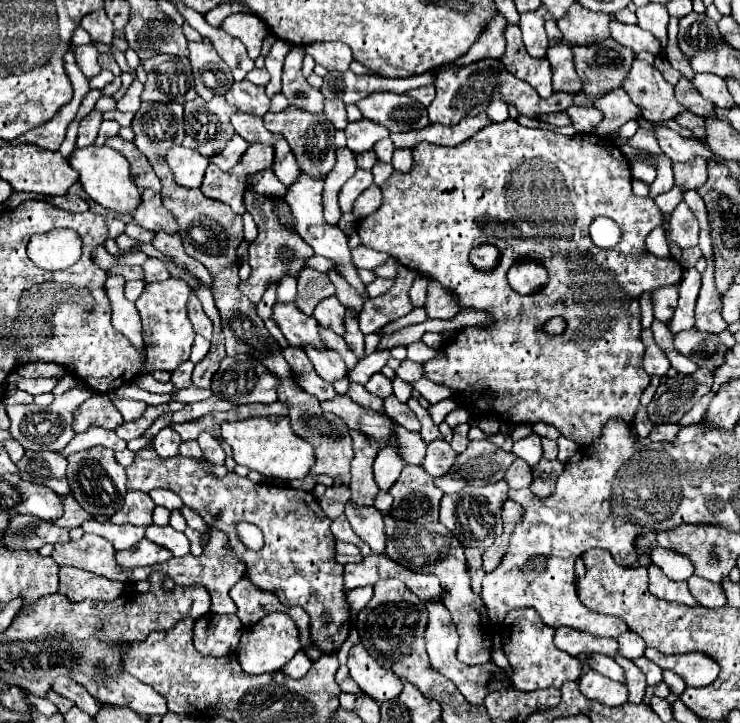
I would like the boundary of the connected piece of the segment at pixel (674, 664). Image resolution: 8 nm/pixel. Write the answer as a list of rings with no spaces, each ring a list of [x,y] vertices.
[[[646,648],[646,658],[656,662],[664,670],[674,670],[686,680],[688,686],[706,686],[718,676],[718,664],[708,656],[702,656],[702,653],[666,655],[656,648]]]

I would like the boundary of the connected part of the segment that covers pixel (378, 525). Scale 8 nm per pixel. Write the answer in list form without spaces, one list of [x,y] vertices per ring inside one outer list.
[[[352,502],[346,504],[344,510],[352,530],[368,542],[374,554],[384,554],[386,548],[386,534],[384,534],[384,522],[382,522],[382,512],[372,508],[372,506],[356,506]]]

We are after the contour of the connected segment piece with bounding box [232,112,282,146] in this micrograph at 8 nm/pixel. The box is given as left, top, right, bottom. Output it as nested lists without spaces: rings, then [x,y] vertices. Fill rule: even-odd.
[[[236,112],[232,116],[232,126],[236,130],[236,134],[240,134],[244,140],[248,142],[262,142],[262,144],[276,144],[276,140],[280,140],[282,136],[276,132],[270,132],[264,128],[262,118],[258,116],[248,116],[244,112]]]

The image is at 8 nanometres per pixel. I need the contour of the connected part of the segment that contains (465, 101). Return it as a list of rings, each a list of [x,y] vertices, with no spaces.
[[[492,58],[478,60],[468,66],[436,68],[434,88],[436,88],[436,98],[428,106],[430,122],[438,122],[444,126],[454,126],[466,116],[476,116],[480,112],[486,112],[486,108],[492,100],[514,102],[518,112],[526,114],[530,118],[536,118],[542,112],[548,112],[548,114],[550,112],[564,112],[568,106],[574,104],[574,94],[570,94],[570,92],[554,92],[548,100],[540,98],[538,92],[530,84],[512,76],[500,60],[492,60]]]

